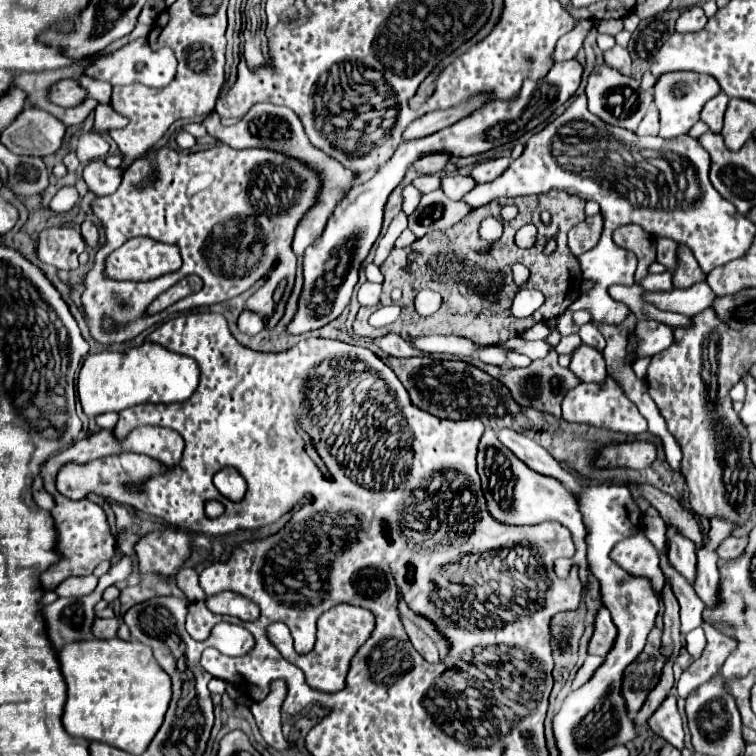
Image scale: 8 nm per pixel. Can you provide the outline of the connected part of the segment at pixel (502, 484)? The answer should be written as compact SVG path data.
M488 427L478 445L478 475L482 479L482 491L488 501L488 511L494 519L510 525L536 525L542 521L558 521L570 529L574 535L576 552L574 557L559 558L555 561L554 570L560 578L567 577L571 567L578 565L579 577L584 587L589 585L588 561L586 557L586 529L582 523L582 513L578 509L578 499L574 493L564 489L560 481L554 477L544 477L524 465L520 459L514 457L510 449L500 445L496 433Z

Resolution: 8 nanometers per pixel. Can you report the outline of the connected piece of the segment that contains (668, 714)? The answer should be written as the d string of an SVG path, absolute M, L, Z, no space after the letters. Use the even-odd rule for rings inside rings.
M668 695L662 701L662 705L648 719L648 725L656 735L666 739L670 745L674 745L676 749L684 749L684 729L674 695Z

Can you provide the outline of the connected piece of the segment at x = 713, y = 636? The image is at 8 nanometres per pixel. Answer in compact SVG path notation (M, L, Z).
M702 623L702 629L706 631L708 645L702 657L692 661L692 665L682 673L676 685L682 699L686 699L700 685L708 683L712 677L716 677L716 673L720 673L720 665L724 665L726 657L732 653L732 649L736 649L736 641L728 635L718 633L716 629L712 629L712 625Z

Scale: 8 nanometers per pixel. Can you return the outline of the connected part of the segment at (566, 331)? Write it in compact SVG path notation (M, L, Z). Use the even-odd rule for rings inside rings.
M566 311L566 313L562 313L562 315L558 317L558 325L560 325L558 331L560 331L562 335L570 335L572 331L578 331L578 325L574 325L570 311Z

